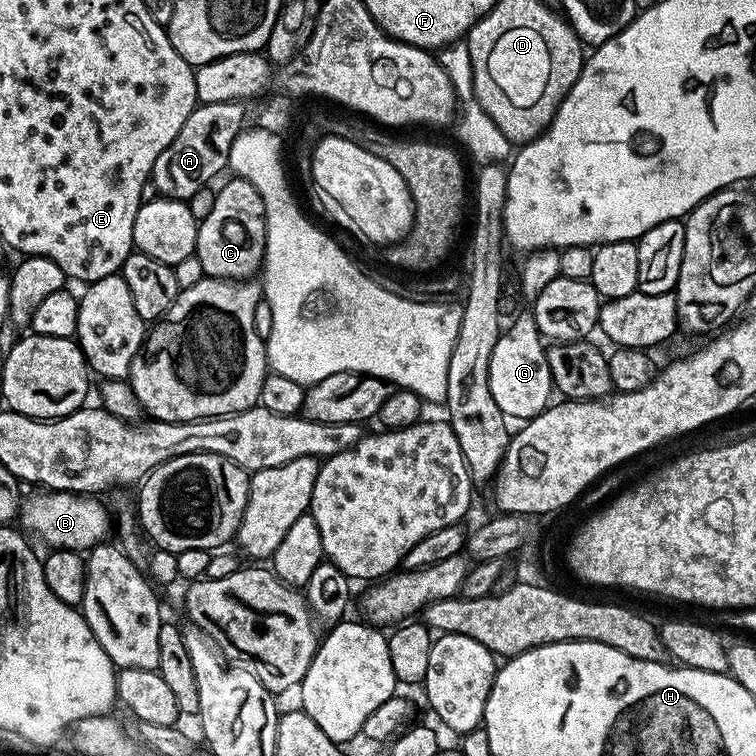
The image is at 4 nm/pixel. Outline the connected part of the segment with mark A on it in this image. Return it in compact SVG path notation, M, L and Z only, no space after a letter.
M239 100L234 102L214 102L213 104L197 103L196 109L186 118L182 130L178 130L178 138L158 154L158 162L154 162L154 170L150 181L151 187L161 196L171 200L189 201L194 194L205 191L208 184L221 171L228 167L230 146L234 146L234 138L245 127L245 105Z

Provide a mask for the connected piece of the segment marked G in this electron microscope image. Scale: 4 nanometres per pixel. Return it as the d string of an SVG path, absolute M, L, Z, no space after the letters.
M524 308L516 320L501 333L490 358L490 394L507 419L527 422L543 412L554 396L545 341L531 309Z

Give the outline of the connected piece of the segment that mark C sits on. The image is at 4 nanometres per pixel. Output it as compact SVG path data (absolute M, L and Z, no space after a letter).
M228 178L221 188L215 189L216 197L214 206L210 206L210 214L199 221L198 242L196 243L195 263L200 263L200 268L205 277L213 280L242 280L255 277L261 271L264 263L264 243L266 242L266 222L264 221L264 207L262 198L250 182L239 178Z

